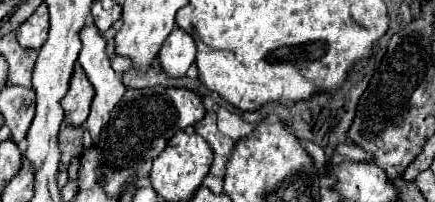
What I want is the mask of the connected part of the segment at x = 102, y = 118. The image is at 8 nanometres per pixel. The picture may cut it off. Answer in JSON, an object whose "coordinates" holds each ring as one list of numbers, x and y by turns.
{"coordinates":[[94,22,86,24,86,26,80,30,80,40,82,40,82,52,80,52,78,62,80,62,82,70,86,72,86,76,88,76,90,84,94,86,94,92,96,92,96,94,94,94,94,100,92,100,92,110,90,110,90,116,88,116,88,120,86,120,86,124,84,124,84,126,86,126,86,130,92,134,94,144,96,144,96,140,98,140,98,136,100,136,102,126,108,122,112,108,114,108,114,106,122,100,122,96,124,96,126,88,124,88,122,80,116,76,116,72,112,70,110,56,108,56,108,52,106,52,108,40,102,36,102,32,98,32,98,28,94,26]]}

